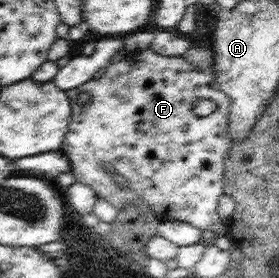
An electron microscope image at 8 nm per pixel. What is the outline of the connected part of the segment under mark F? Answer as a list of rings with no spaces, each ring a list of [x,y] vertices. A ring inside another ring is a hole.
[[[148,48],[144,51],[133,51],[129,53],[125,59],[113,63],[104,73],[92,78],[89,82],[83,84],[83,86],[68,91],[68,95],[74,104],[74,119],[62,150],[71,157],[73,163],[72,172],[78,181],[95,187],[101,199],[104,198],[112,202],[121,210],[134,203],[138,203],[138,201],[145,201],[156,212],[160,220],[189,222],[191,225],[202,230],[215,231],[221,234],[221,236],[228,236],[230,226],[227,226],[219,218],[219,214],[217,214],[217,202],[219,202],[219,198],[223,194],[223,186],[227,186],[227,184],[223,184],[223,172],[227,172],[227,166],[223,166],[223,162],[227,162],[225,156],[230,151],[229,148],[232,148],[228,128],[232,100],[220,87],[213,69],[202,71],[195,64],[187,62],[183,56],[167,56],[157,52],[155,49]],[[200,101],[212,103],[215,106],[214,111],[207,116],[201,116],[196,111],[196,106]]]

